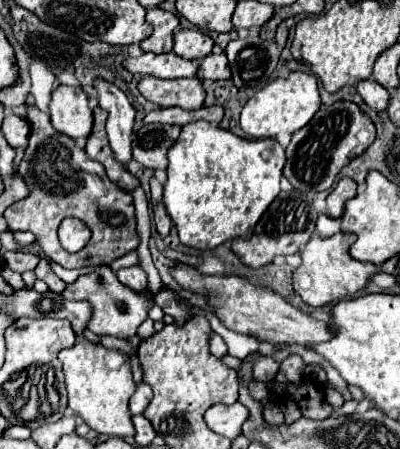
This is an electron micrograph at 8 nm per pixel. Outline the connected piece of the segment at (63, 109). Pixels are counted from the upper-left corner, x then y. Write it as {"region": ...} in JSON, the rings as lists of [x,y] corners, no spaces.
{"region":[[[59,86],[51,94],[49,116],[53,126],[71,136],[71,138],[87,138],[93,126],[93,114],[89,108],[89,98],[81,86]]]}

